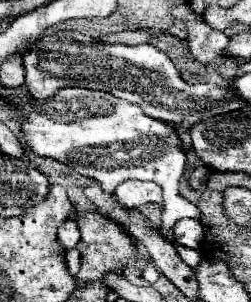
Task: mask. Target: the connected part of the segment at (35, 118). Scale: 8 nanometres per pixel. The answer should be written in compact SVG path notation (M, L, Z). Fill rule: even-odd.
M62 88L52 98L40 100L40 102L36 100L36 104L30 102L30 104L18 108L18 110L22 110L22 118L24 118L22 128L24 128L24 134L26 134L26 146L30 146L34 154L52 156L52 158L68 164L70 168L74 168L76 174L98 180L102 188L108 190L108 192L114 190L120 182L124 182L128 178L152 180L152 182L160 184L163 188L164 202L164 214L162 214L162 228L160 230L176 246L176 250L180 252L184 263L192 269L198 266L201 262L200 252L176 244L174 236L170 236L170 228L178 220L200 218L198 208L178 194L178 184L188 170L188 152L180 146L180 138L178 138L176 128L172 124L146 116L138 104L130 104L122 98L112 96L110 92L98 92L98 90L88 90L88 88Z

